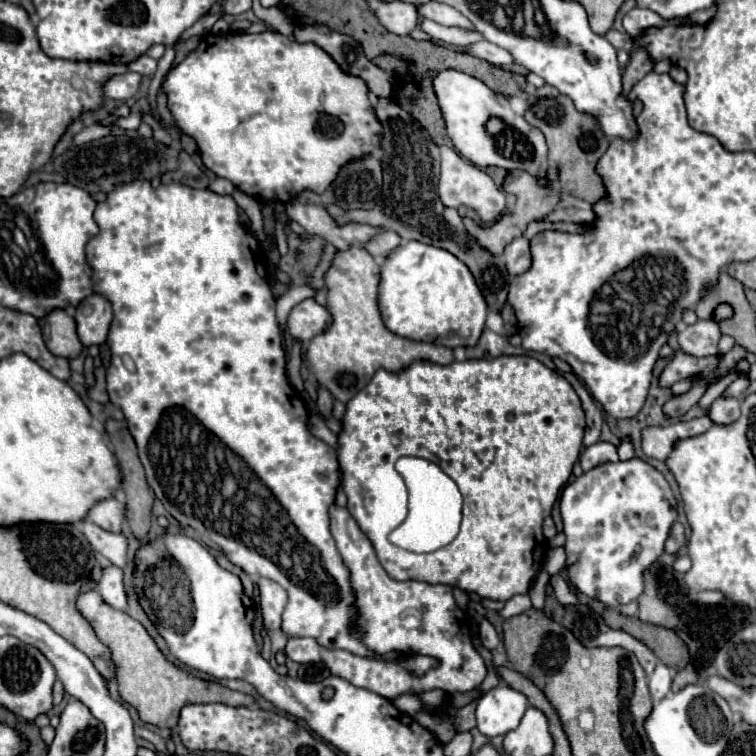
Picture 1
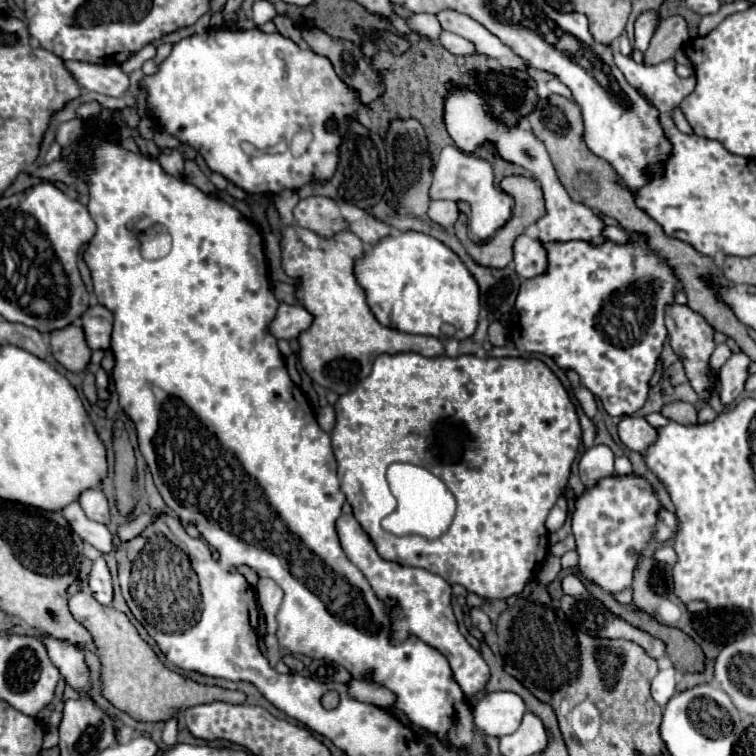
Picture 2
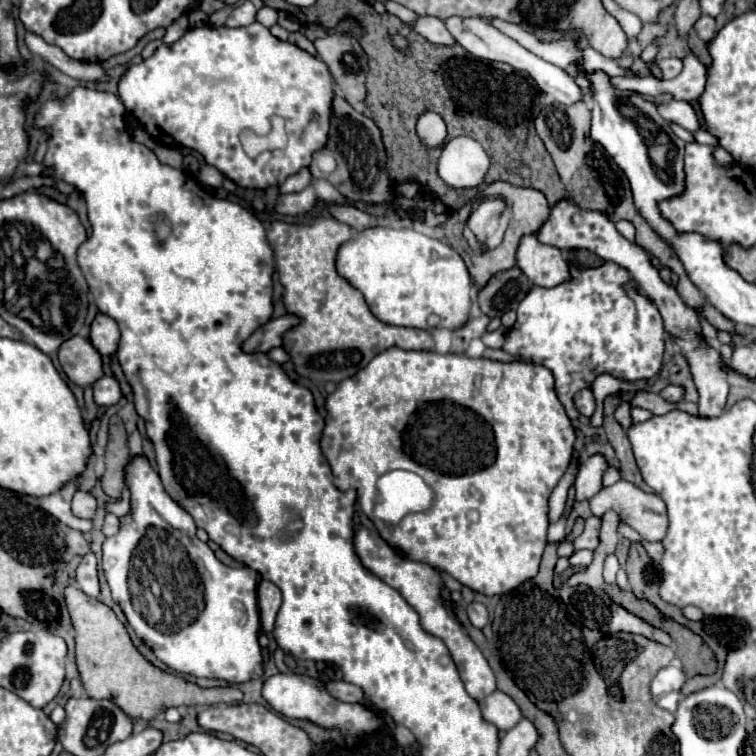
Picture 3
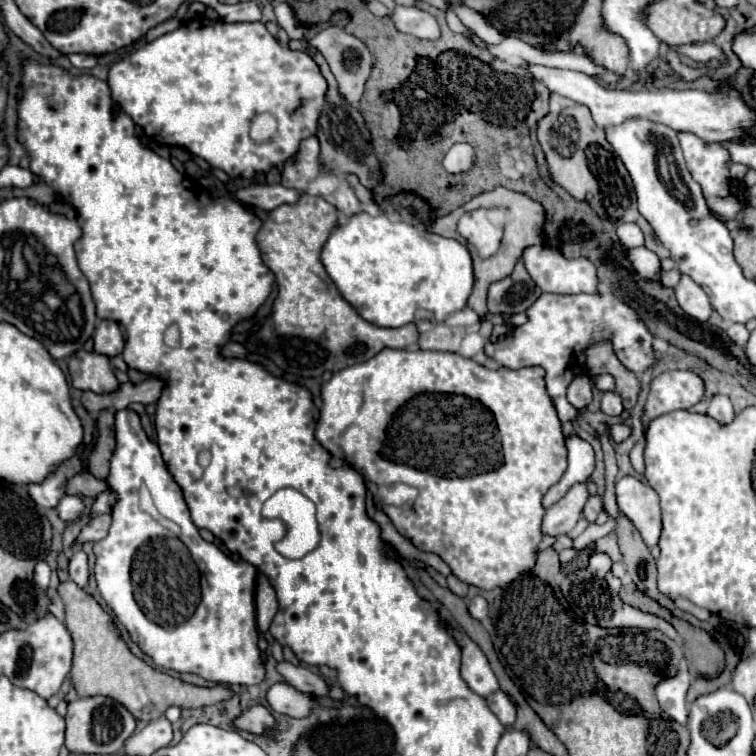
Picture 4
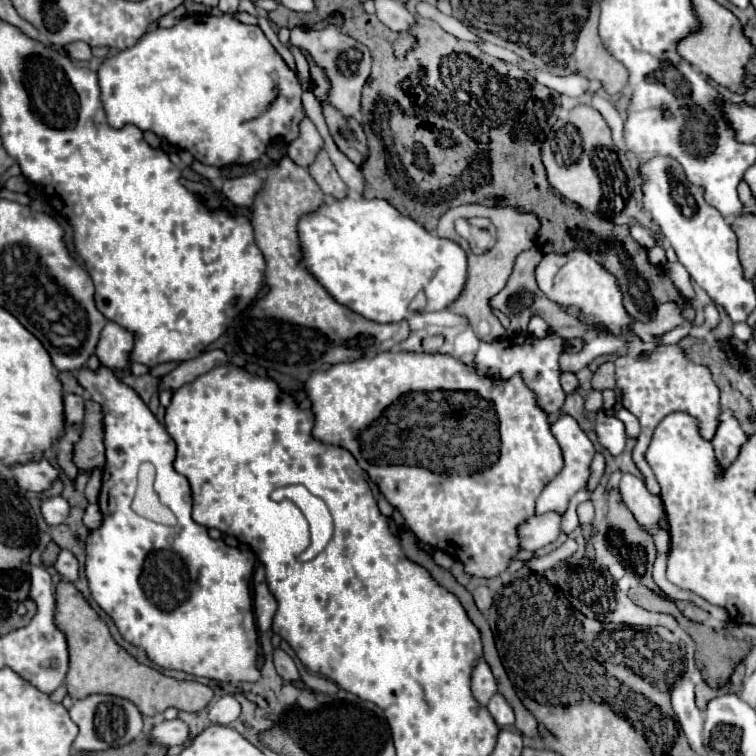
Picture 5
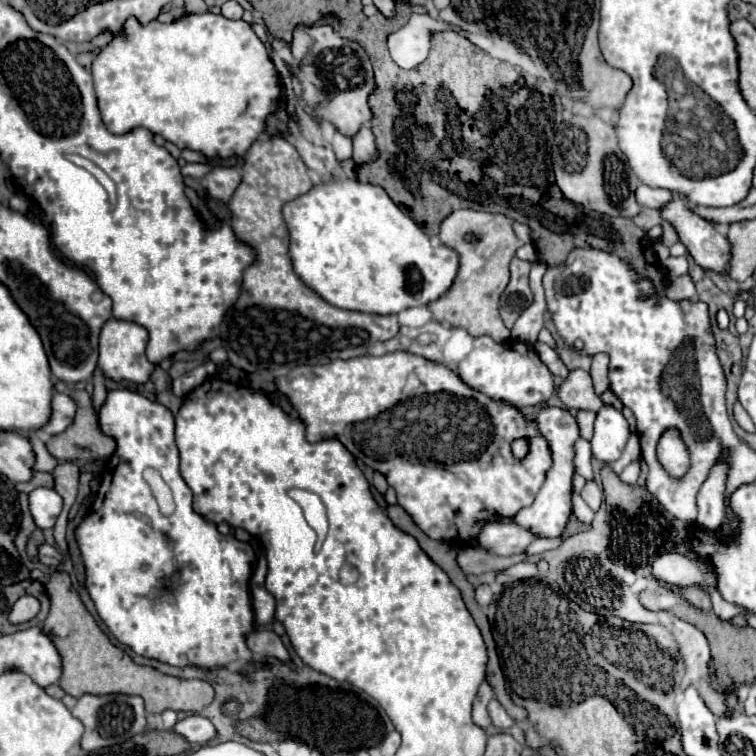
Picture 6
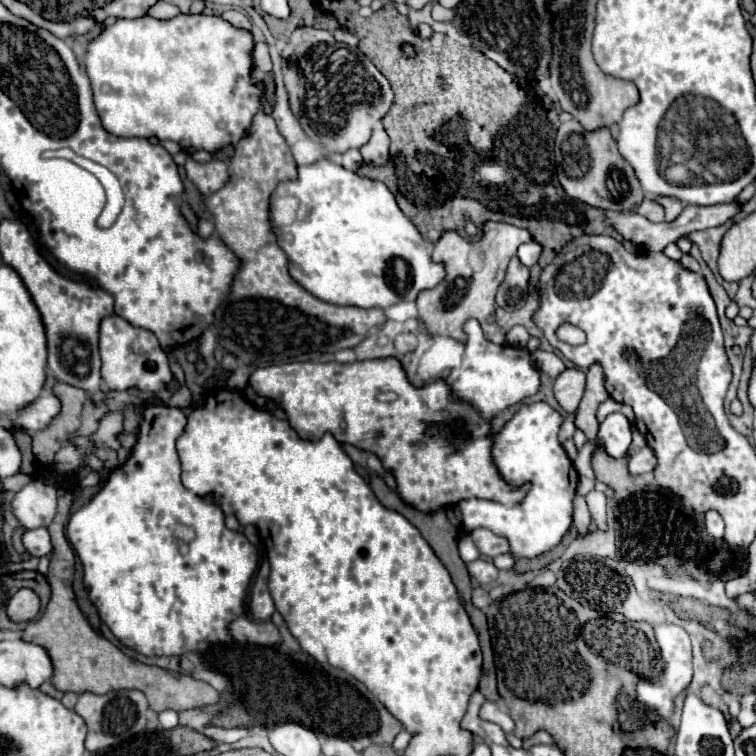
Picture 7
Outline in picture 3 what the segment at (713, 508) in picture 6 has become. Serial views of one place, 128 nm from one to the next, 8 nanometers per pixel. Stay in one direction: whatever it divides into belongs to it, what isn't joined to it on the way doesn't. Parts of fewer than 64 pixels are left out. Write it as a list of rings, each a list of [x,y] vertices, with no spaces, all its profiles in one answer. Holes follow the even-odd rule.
[[[560,200],[552,212],[550,218],[546,220],[546,224],[540,228],[540,232],[536,234],[536,238],[542,244],[548,246],[556,246],[560,250],[578,250],[578,248],[586,248],[594,254],[598,254],[600,258],[614,262],[622,268],[626,268],[630,272],[630,276],[636,280],[638,288],[642,292],[646,292],[646,296],[658,306],[662,318],[664,318],[664,328],[666,332],[678,342],[678,346],[684,350],[688,362],[690,362],[690,370],[696,382],[696,388],[700,392],[700,416],[720,416],[726,408],[726,398],[728,398],[728,372],[722,370],[722,358],[720,354],[710,348],[704,338],[702,338],[702,330],[700,330],[700,322],[698,322],[698,314],[686,306],[682,302],[682,298],[678,296],[678,292],[674,288],[670,288],[658,274],[656,266],[650,260],[650,254],[640,248],[636,242],[626,240],[624,236],[618,234],[618,230],[614,228],[614,222],[610,222],[604,214],[600,212],[586,212],[582,208],[578,208],[576,204],[568,202],[568,200]]]

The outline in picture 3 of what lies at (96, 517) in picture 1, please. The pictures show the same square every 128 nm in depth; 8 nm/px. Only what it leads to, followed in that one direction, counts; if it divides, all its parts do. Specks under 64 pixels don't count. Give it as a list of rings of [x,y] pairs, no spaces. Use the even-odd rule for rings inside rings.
[[[78,490],[72,498],[72,514],[78,518],[92,518],[96,512],[96,498],[90,492],[82,492]]]

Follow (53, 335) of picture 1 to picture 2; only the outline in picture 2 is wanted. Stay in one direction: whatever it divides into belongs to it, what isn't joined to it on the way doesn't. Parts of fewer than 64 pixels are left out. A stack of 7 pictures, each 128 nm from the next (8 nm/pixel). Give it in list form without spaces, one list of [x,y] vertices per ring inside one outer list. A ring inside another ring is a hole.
[[[68,326],[64,330],[50,332],[50,344],[52,344],[52,354],[56,362],[60,362],[66,370],[70,372],[84,372],[92,350],[86,344],[84,330],[80,326]]]

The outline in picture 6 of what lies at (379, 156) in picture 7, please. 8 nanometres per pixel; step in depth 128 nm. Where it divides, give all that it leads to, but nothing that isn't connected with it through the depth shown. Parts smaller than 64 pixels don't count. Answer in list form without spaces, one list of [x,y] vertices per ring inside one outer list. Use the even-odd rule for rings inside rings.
[[[362,126],[360,132],[352,138],[352,142],[354,142],[354,162],[356,164],[374,162],[378,158],[376,138],[368,126]]]

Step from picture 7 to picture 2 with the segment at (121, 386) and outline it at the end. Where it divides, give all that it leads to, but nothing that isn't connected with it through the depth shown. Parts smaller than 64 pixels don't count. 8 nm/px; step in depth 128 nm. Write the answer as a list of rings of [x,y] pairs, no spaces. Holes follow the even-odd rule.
[[[90,306],[84,316],[84,334],[86,342],[92,350],[108,350],[110,348],[110,336],[112,336],[112,312],[104,306]]]

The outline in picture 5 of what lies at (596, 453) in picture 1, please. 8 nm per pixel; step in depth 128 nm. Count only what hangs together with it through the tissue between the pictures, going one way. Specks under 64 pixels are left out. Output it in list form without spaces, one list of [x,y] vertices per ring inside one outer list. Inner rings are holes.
[[[548,512],[542,516],[530,516],[518,528],[520,548],[522,550],[538,550],[560,536],[560,522],[562,516]]]

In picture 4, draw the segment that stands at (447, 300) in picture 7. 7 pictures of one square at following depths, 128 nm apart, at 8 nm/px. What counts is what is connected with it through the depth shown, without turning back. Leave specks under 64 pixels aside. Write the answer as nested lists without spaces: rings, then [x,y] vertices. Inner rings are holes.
[[[496,188],[492,192],[484,192],[476,198],[472,198],[470,202],[466,202],[464,206],[456,208],[454,212],[450,212],[448,216],[442,216],[438,218],[432,226],[430,226],[430,232],[434,234],[440,234],[440,236],[446,236],[446,238],[454,238],[458,242],[462,242],[462,236],[456,232],[456,222],[458,218],[464,214],[464,212],[470,212],[470,210],[476,210],[476,208],[502,208],[506,210],[508,214],[508,222],[506,222],[506,232],[504,232],[504,238],[502,238],[502,244],[500,244],[500,250],[488,258],[488,260],[482,260],[478,256],[472,256],[474,258],[474,290],[468,298],[468,308],[472,308],[480,320],[482,320],[482,328],[480,328],[480,334],[488,340],[490,334],[492,334],[492,322],[486,320],[486,292],[488,292],[488,286],[496,280],[502,280],[504,276],[510,276],[512,274],[512,268],[516,266],[516,260],[522,256],[524,248],[528,246],[536,246],[542,242],[542,228],[544,228],[544,208],[532,200],[530,196],[526,194],[518,194],[518,192],[512,192],[508,188]]]

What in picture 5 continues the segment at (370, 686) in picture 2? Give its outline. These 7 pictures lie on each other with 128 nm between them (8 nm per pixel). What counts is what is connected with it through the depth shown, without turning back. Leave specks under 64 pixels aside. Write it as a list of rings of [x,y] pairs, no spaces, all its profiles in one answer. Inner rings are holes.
[[[274,648],[274,666],[284,680],[290,680],[290,682],[300,680],[300,674],[294,666],[294,660],[282,648]]]

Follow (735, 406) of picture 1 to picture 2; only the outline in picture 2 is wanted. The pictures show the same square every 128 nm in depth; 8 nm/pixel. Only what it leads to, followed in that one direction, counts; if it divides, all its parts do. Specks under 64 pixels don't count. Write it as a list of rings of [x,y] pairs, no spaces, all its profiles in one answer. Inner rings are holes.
[[[742,352],[732,354],[728,358],[728,362],[720,368],[720,394],[722,394],[722,402],[728,404],[732,402],[736,396],[742,394],[744,390],[744,382],[748,380],[748,368],[750,368],[750,358]]]

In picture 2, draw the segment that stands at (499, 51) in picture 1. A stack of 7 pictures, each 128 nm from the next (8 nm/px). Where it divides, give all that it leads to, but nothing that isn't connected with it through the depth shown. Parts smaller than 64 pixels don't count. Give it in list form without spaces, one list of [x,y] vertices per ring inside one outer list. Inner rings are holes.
[[[444,30],[438,40],[440,40],[440,44],[442,44],[448,52],[452,52],[452,54],[458,54],[458,56],[476,54],[474,46],[472,46],[468,40],[464,40],[462,36],[456,36],[456,34],[452,34],[452,32],[446,32],[446,30]]]

